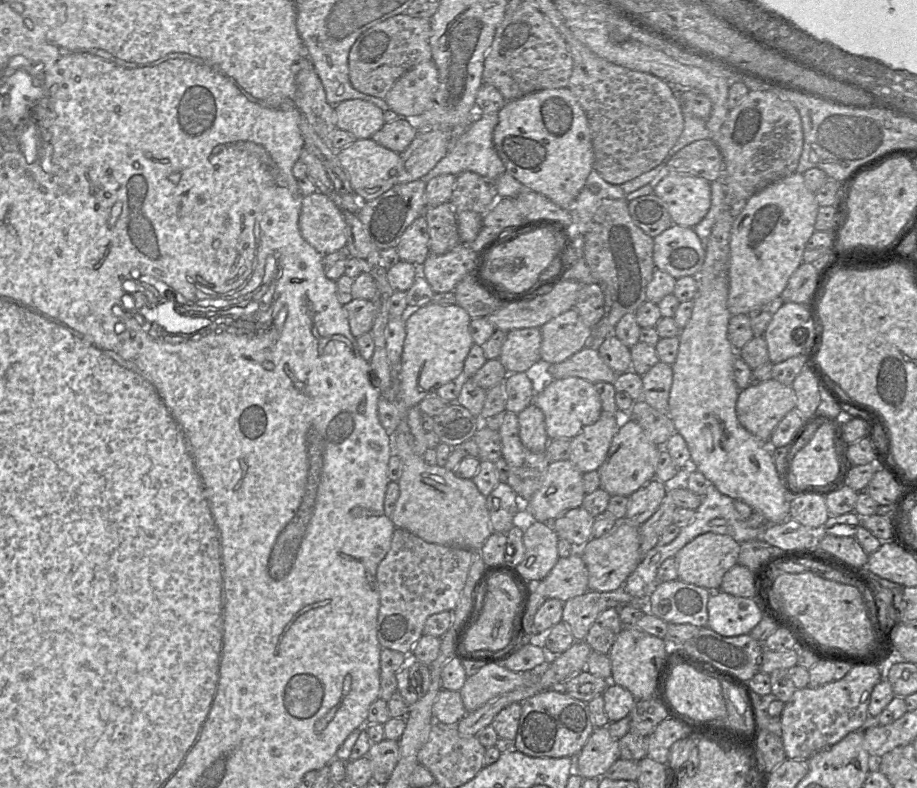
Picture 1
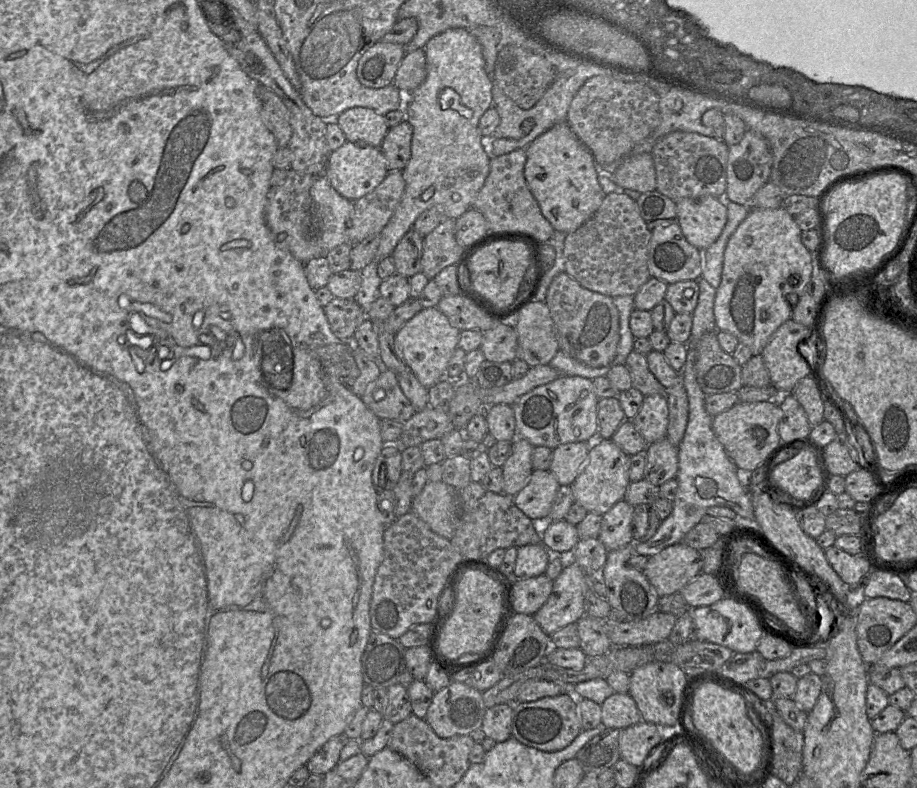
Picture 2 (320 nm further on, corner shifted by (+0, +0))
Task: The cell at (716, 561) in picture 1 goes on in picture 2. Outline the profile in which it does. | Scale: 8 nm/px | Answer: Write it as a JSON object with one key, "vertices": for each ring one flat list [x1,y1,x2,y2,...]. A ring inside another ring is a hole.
{"vertices":[[684,543,670,545,648,557,643,573,659,597,680,592,702,573,700,551]]}

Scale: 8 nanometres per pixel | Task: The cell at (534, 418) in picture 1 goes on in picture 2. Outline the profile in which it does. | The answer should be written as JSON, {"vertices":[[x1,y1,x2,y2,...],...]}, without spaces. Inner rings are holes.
{"vertices":[[516,437,511,442,510,455,504,465,503,493,514,497,528,482,532,472,532,444,524,438]]}

